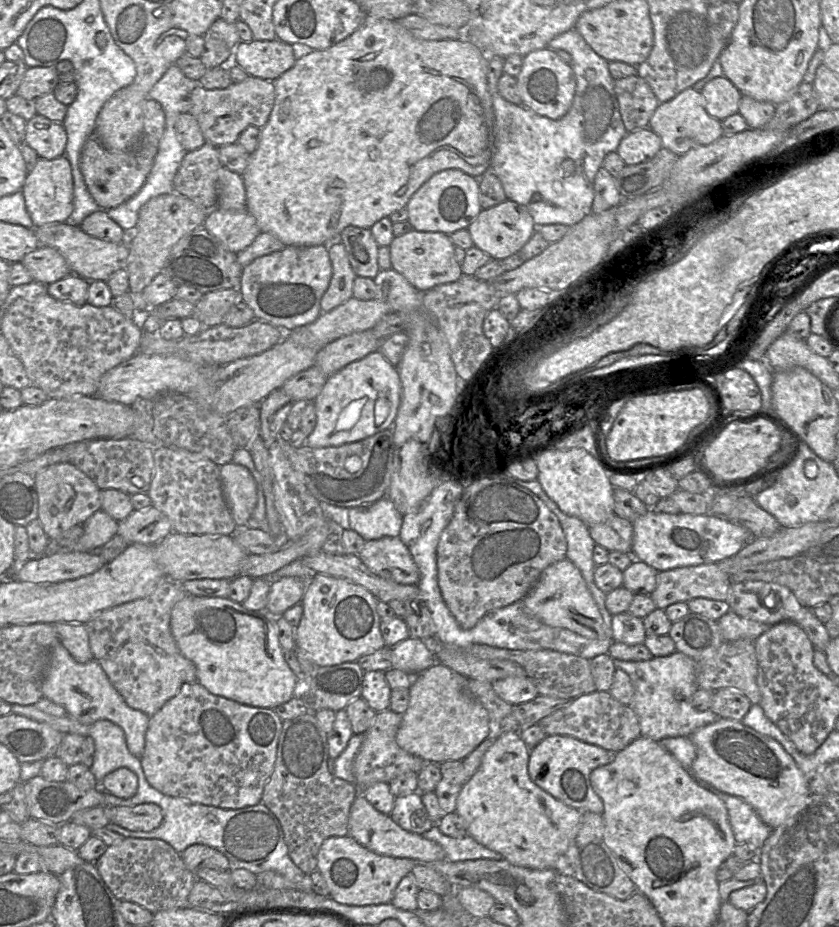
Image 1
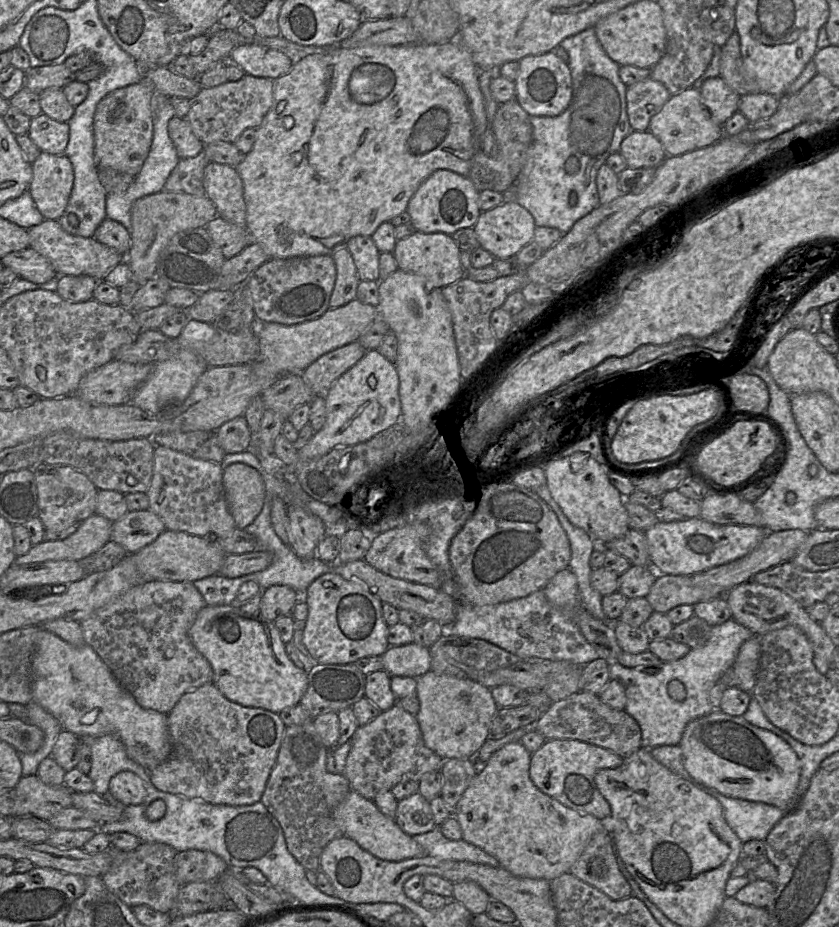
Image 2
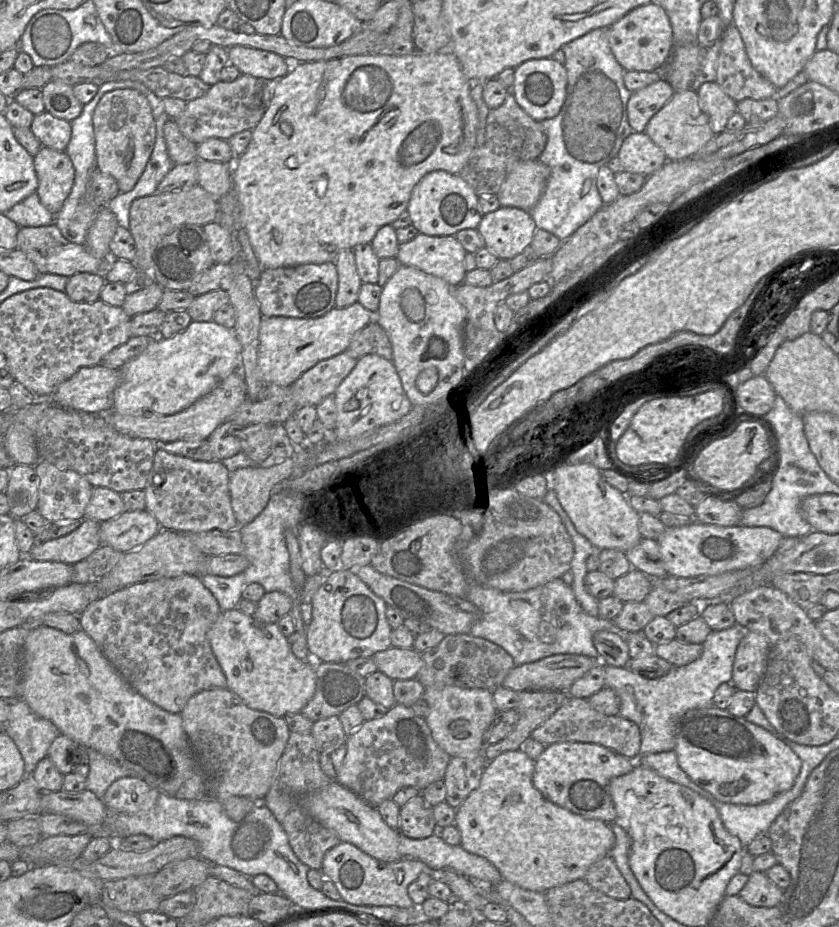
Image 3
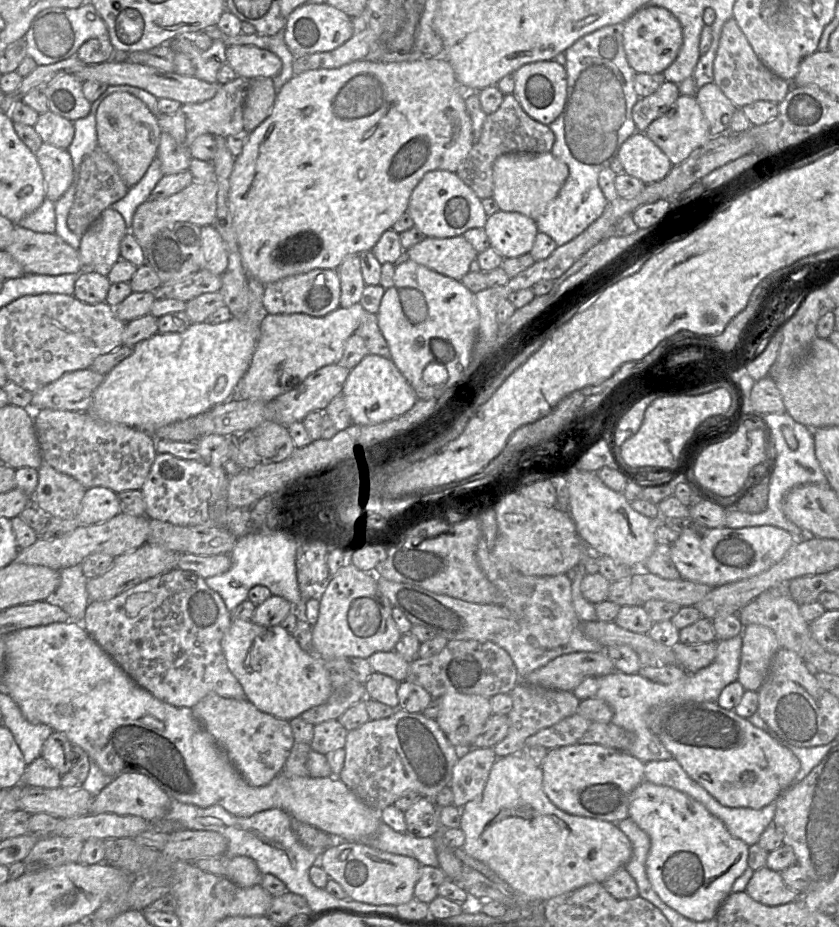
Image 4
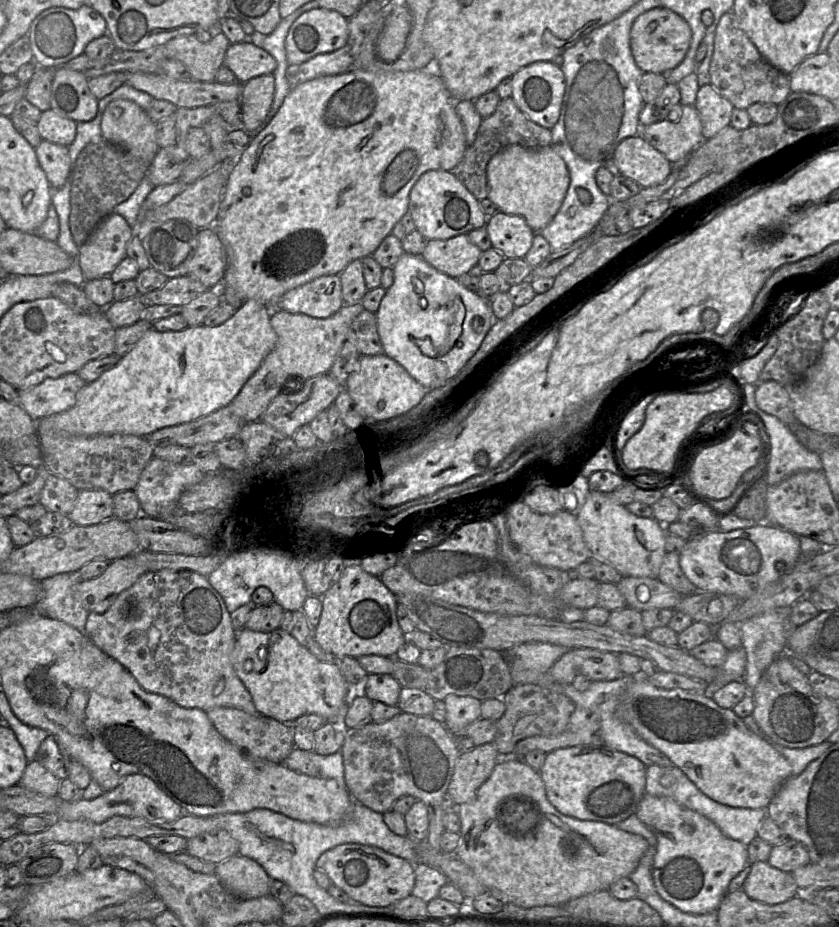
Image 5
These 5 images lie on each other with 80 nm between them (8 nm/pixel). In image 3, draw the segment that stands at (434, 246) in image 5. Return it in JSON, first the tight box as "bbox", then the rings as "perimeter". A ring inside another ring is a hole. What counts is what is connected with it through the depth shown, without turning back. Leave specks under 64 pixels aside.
{"bbox":[396,233,467,286],"perimeter":[[[419,233],[409,242],[399,244],[396,259],[400,265],[415,267],[443,279],[450,286],[458,286],[464,282],[467,273],[464,268],[466,254],[466,250],[455,236],[428,236]]]}

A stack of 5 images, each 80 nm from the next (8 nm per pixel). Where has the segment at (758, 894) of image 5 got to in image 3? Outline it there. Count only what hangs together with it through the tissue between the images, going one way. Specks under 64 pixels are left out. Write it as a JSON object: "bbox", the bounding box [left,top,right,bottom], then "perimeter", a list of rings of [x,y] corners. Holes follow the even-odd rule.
{"bbox":[738,871,783,907],"perimeter":[[[755,871],[738,895],[752,906],[775,907],[783,897],[783,889],[769,879],[765,872]]]}

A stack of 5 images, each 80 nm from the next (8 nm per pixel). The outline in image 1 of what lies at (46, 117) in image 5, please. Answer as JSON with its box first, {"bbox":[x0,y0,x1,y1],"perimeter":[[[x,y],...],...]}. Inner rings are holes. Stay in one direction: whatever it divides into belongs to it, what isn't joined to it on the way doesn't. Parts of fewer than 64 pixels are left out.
{"bbox":[24,114,67,160],"perimeter":[[[36,114],[26,123],[24,142],[39,158],[51,160],[64,155],[67,134],[62,123]]]}

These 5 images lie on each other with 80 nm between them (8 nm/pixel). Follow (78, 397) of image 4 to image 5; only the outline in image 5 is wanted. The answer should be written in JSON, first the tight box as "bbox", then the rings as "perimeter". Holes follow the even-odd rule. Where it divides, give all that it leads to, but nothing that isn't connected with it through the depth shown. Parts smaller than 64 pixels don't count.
{"bbox":[19,373,86,421],"perimeter":[[[78,373],[48,378],[20,391],[19,404],[36,421],[72,408],[77,392],[86,385]]]}

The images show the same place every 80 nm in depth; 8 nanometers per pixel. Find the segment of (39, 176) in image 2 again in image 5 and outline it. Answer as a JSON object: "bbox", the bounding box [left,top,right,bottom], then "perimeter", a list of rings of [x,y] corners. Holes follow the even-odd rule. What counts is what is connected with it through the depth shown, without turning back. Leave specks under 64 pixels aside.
{"bbox":[35,139,71,189],"perimeter":[[[42,139],[35,153],[52,189],[61,188],[71,172],[68,147]]]}

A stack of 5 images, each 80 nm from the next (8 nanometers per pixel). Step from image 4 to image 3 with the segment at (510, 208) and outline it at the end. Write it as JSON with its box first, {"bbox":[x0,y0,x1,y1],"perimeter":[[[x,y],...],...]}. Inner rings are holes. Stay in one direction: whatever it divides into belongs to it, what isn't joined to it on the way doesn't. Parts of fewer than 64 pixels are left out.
{"bbox":[497,159,551,211],"perimeter":[[[538,159],[510,164],[497,193],[500,205],[530,211],[541,198],[551,169]]]}

